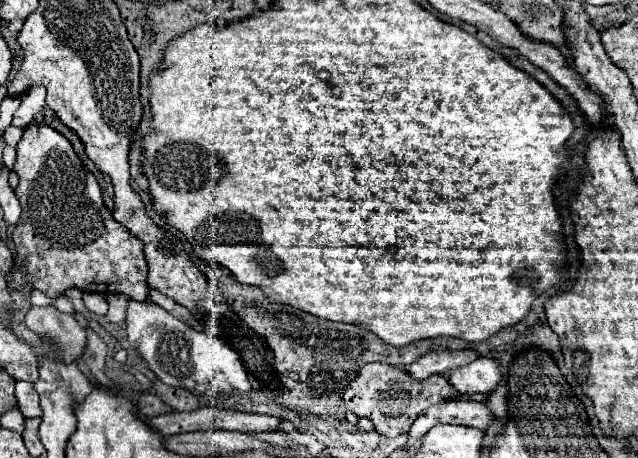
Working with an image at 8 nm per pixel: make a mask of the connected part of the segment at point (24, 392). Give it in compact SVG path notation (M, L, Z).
M17 382L17 400L19 400L19 408L25 414L25 418L37 418L41 416L41 406L39 406L39 396L33 388L31 382Z

